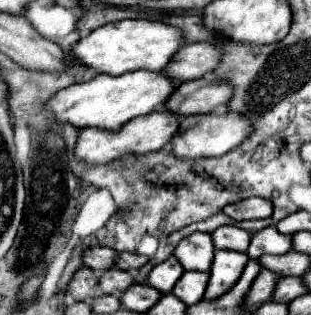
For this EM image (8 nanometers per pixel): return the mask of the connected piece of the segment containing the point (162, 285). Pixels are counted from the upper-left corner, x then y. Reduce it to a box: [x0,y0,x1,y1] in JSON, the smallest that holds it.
[148,255,184,293]

